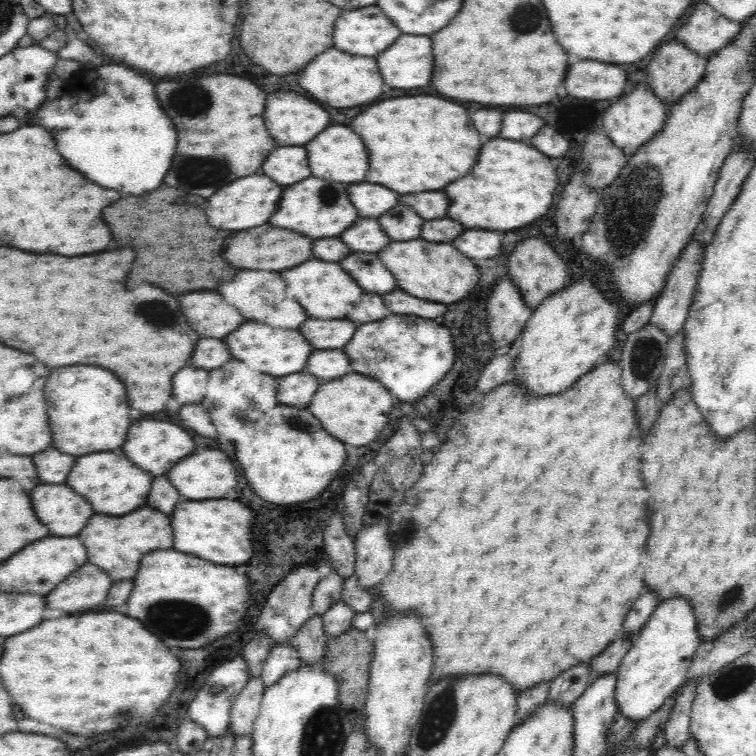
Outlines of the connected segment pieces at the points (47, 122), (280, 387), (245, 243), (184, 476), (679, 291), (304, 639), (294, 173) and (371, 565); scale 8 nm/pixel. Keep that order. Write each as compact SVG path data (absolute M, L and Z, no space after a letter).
M108 62L94 69L80 68L64 81L63 93L58 98L44 99L35 111L29 112L25 124L46 128L50 136L54 136L54 144L66 164L80 172L84 178L106 190L126 192L132 196L150 192L162 182L176 144L174 126L166 114L162 114L158 100L154 98L152 82L124 66Z
M305 371L279 377L276 384L275 404L306 409L319 382Z
M262 224L258 228L250 228L246 232L236 232L234 236L230 236L224 244L224 260L228 264L232 264L234 268L240 270L272 270L272 272L280 272L284 268L292 268L304 260L310 258L310 238L296 234L296 232L288 232L282 228L274 228L270 224Z
M202 450L200 454L190 454L190 456L182 458L178 464L174 464L174 468L170 468L166 478L178 490L178 494L184 496L186 500L224 498L224 492L228 492L236 486L234 464L220 450Z
M690 238L686 242L682 247L680 256L667 274L664 288L662 288L662 291L657 296L657 302L654 306L650 323L654 323L660 329L664 329L668 336L677 333L678 330L683 328L686 322L686 317L688 316L688 312L690 312L690 306L692 306L694 300L694 292L696 292L698 278L700 278L700 272L702 272L702 266L704 266L704 248L705 246L701 246L694 238Z
M313 614L288 640L298 649L300 657L302 657L302 665L323 661L323 654L329 639L324 630L323 614Z
M298 146L274 148L270 156L262 162L262 172L280 186L290 186L298 180L308 178L310 170L308 170L304 148Z
M377 518L355 534L356 568L360 585L378 586L394 568L395 551L390 534L391 520Z

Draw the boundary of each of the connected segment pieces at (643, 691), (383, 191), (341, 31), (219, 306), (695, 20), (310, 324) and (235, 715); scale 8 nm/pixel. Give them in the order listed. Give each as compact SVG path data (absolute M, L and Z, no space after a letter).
M678 596L678 598L668 598L662 604L658 604L658 608L652 612L648 622L634 636L630 650L625 654L616 670L618 673L618 682L616 682L618 711L630 719L644 720L660 709L665 700L672 697L672 694L686 681L694 654L702 643L702 637L698 633L694 607L690 605L689 600Z
M366 182L352 184L348 188L348 196L358 216L362 218L378 218L398 202L396 192L390 192L388 188L382 188L378 184L366 184Z
M376 6L342 12L332 32L334 48L356 56L378 56L398 36L398 28Z
M192 292L182 296L180 312L200 338L223 339L244 322L238 309L224 304L222 296L214 292Z
M696 2L688 20L676 30L676 38L684 40L700 56L708 58L740 30L741 24L720 16L706 2Z
M308 318L298 326L298 332L312 344L312 348L334 350L334 348L342 348L350 340L354 332L354 324L350 320Z
M260 676L249 677L246 686L238 693L230 714L230 729L236 736L252 734L254 721L266 690Z

